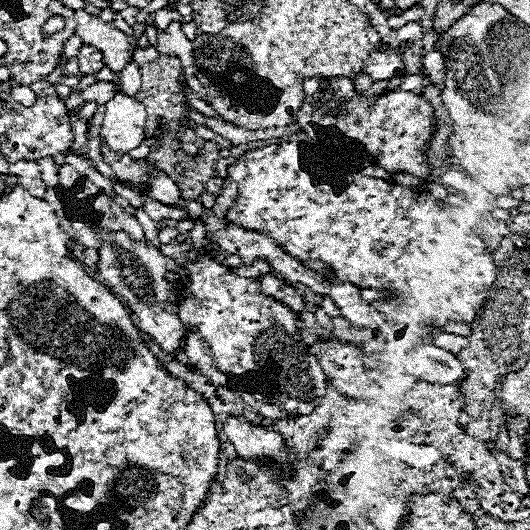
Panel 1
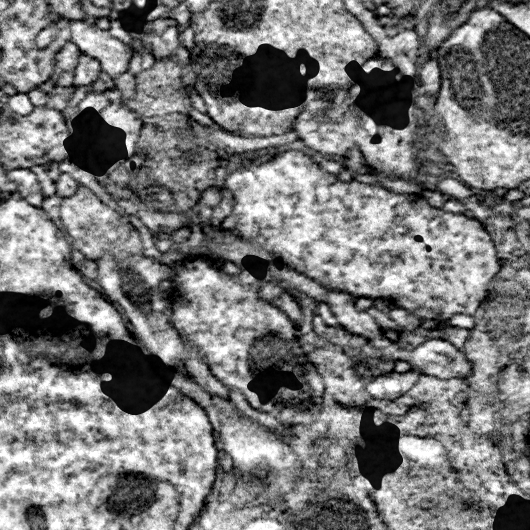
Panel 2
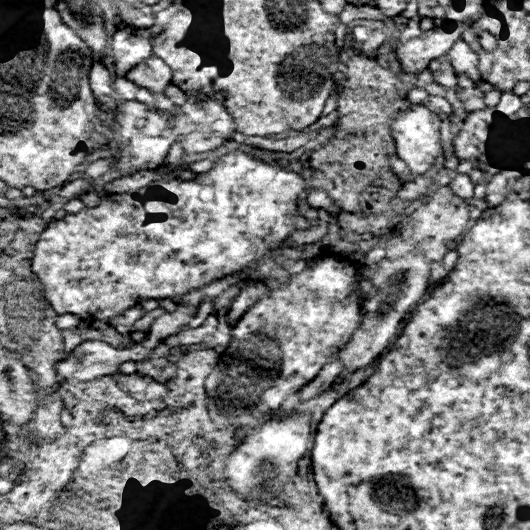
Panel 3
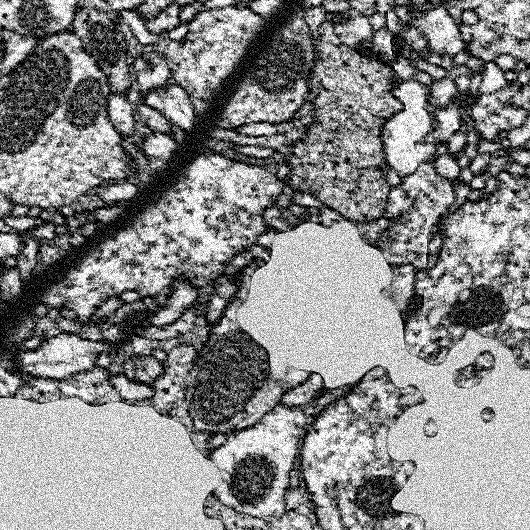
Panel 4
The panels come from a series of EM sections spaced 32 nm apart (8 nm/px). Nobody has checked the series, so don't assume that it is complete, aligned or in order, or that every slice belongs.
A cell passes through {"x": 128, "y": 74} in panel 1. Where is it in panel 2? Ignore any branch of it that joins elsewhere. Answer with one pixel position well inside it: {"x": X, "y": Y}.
{"x": 125, "y": 83}

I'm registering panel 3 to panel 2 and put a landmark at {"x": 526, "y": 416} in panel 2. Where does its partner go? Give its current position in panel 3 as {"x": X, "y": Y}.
{"x": 3, "y": 416}

